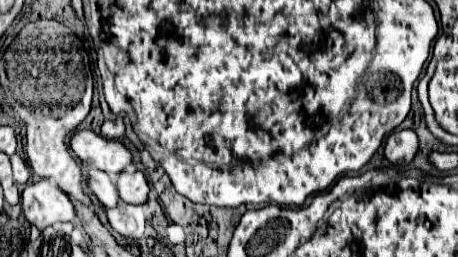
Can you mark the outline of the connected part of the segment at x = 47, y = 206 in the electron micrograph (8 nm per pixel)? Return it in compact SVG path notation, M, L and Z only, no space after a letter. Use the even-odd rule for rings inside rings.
M45 179L23 189L23 215L39 229L53 225L55 221L75 221L77 217L67 193L63 193L59 185Z

